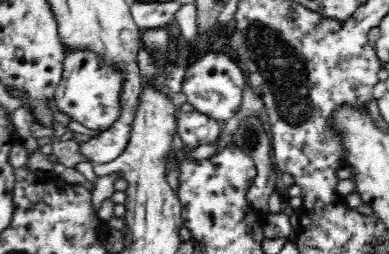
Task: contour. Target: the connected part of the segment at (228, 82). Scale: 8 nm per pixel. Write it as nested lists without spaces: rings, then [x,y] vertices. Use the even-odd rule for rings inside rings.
[[[203,53],[187,64],[182,91],[196,110],[220,121],[232,119],[244,99],[246,81],[238,64],[226,53]]]

